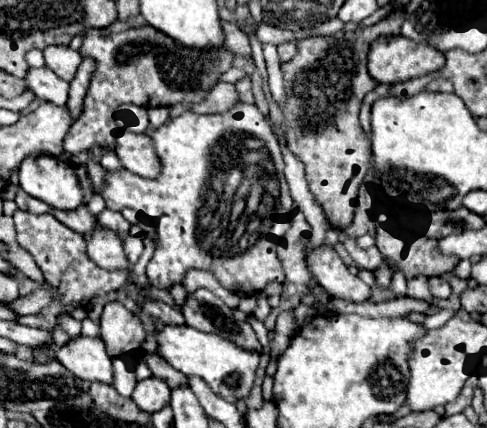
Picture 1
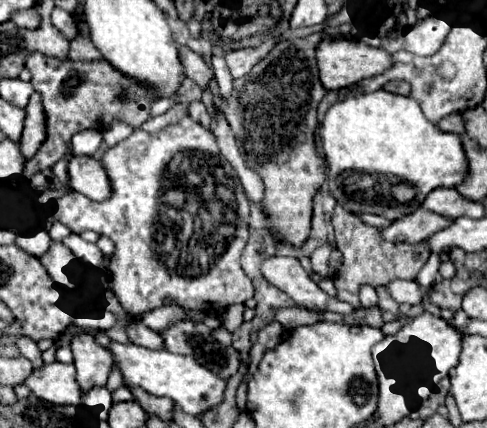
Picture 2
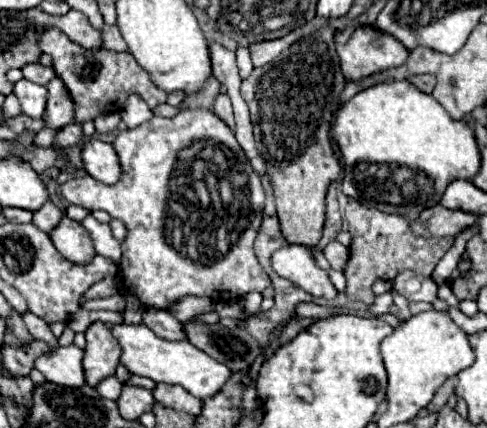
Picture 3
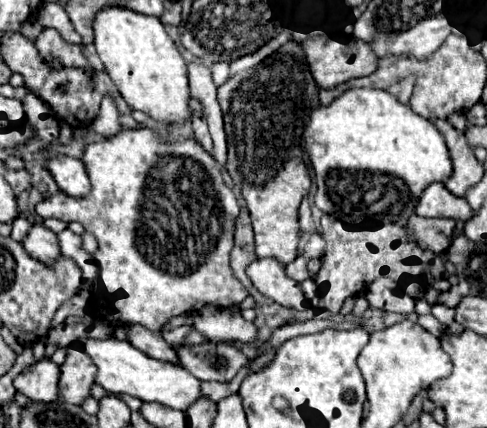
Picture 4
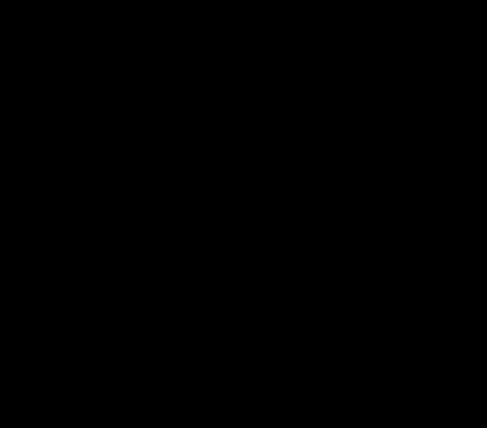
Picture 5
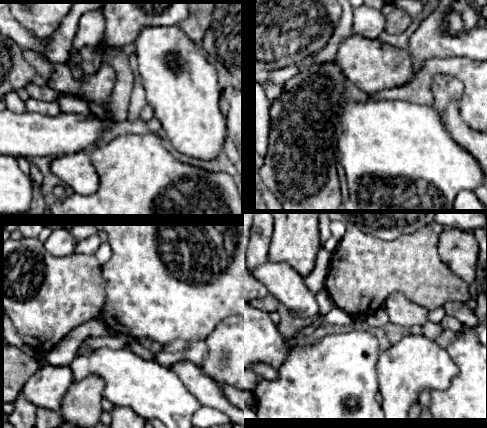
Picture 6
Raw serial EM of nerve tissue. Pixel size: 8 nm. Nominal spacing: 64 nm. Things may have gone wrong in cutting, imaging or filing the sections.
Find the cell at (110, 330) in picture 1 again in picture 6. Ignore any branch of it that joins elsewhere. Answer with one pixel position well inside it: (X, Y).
(82, 405)

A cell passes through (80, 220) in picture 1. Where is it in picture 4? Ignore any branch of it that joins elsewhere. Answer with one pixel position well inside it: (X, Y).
(20, 228)

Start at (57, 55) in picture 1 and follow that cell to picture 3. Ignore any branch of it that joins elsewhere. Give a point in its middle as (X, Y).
(42, 75)

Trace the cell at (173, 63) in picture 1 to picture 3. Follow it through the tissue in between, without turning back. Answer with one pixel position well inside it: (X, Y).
(99, 83)

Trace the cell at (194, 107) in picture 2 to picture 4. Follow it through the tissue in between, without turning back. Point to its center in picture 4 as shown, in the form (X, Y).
(199, 121)

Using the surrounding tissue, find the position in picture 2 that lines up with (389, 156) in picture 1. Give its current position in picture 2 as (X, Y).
(347, 162)

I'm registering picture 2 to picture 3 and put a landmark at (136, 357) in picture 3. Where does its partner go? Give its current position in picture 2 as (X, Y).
(124, 373)

